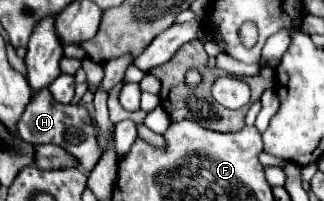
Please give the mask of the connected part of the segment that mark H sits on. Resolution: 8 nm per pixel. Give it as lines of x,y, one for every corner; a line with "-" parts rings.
47,88
33,94
31,102
27,104
27,110
21,114
21,118
17,122
17,134
31,144
57,144
57,146
65,148
69,154
73,154
79,160
81,170
85,174
89,174
99,160
97,130
95,130
95,124
93,124
89,112
79,104
55,102

